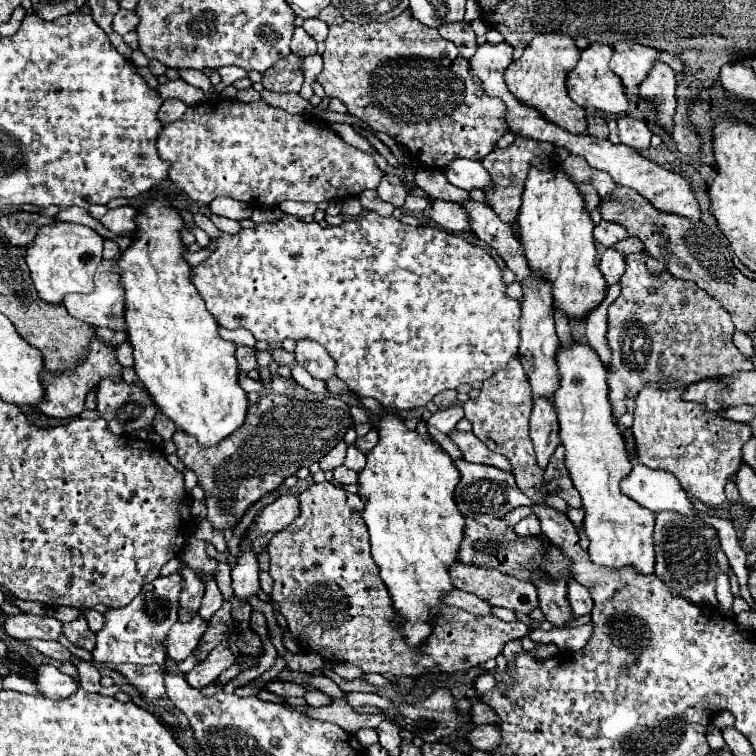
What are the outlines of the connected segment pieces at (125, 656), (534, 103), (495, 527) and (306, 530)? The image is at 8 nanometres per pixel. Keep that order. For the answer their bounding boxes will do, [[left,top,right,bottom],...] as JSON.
[[92,572,182,664],[504,34,586,134],[458,518,572,580],[268,482,528,678]]

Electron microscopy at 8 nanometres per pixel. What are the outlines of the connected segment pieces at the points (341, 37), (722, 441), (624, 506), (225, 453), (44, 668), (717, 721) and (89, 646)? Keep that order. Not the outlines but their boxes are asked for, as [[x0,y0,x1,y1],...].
[[318,10,506,170],[632,384,752,508],[554,342,656,574],[174,394,354,532],[34,664,78,700],[712,712,734,730],[64,618,96,650]]

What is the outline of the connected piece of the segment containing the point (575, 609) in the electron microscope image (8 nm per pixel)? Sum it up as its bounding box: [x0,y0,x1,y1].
[568,580,594,618]

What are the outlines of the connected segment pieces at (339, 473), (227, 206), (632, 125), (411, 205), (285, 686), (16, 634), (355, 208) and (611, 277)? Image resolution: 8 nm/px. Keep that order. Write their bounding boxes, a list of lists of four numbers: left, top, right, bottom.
[[334,466,358,484],[210,196,252,220],[618,116,652,150],[403,194,429,216],[264,681,306,697],[4,612,62,640],[340,198,362,216],[600,248,626,284]]

